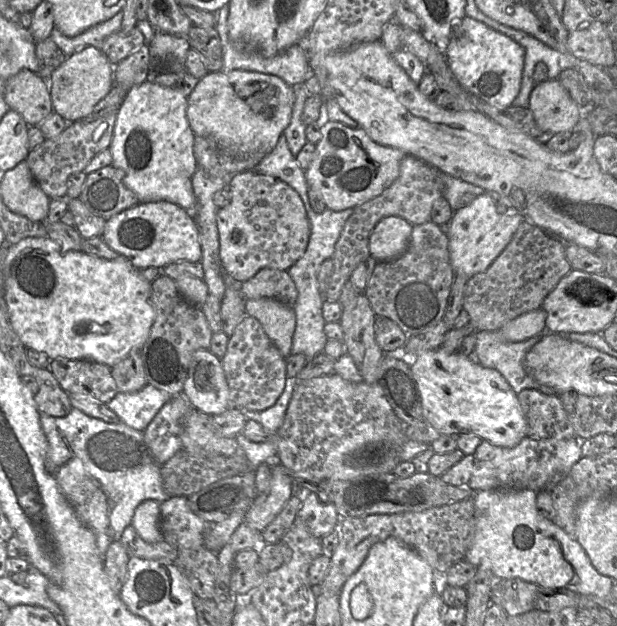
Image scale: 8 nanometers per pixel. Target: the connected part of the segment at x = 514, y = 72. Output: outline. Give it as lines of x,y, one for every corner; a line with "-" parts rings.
465,15
452,26
445,56
465,90
496,107
512,105
521,86
525,57
524,48
515,40

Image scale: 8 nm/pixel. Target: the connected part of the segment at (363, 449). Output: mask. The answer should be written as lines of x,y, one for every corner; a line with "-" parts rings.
332,373
299,381
295,386
284,422
277,432
277,456
280,464
293,472
307,472
316,479
346,481
372,474
392,473
400,463
399,452
406,440
408,439
405,434
405,424
395,415
384,395
382,387
378,383
368,384
364,381
359,383
349,382
342,379
339,375

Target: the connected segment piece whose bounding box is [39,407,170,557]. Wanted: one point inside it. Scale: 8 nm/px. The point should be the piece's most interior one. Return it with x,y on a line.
105,470

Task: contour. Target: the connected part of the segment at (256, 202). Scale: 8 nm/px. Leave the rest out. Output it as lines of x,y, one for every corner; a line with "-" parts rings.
253,170
235,174
229,191
230,203
218,209
216,215
223,271
237,282
246,282
264,268
288,271
305,253
310,237
299,194
287,183

